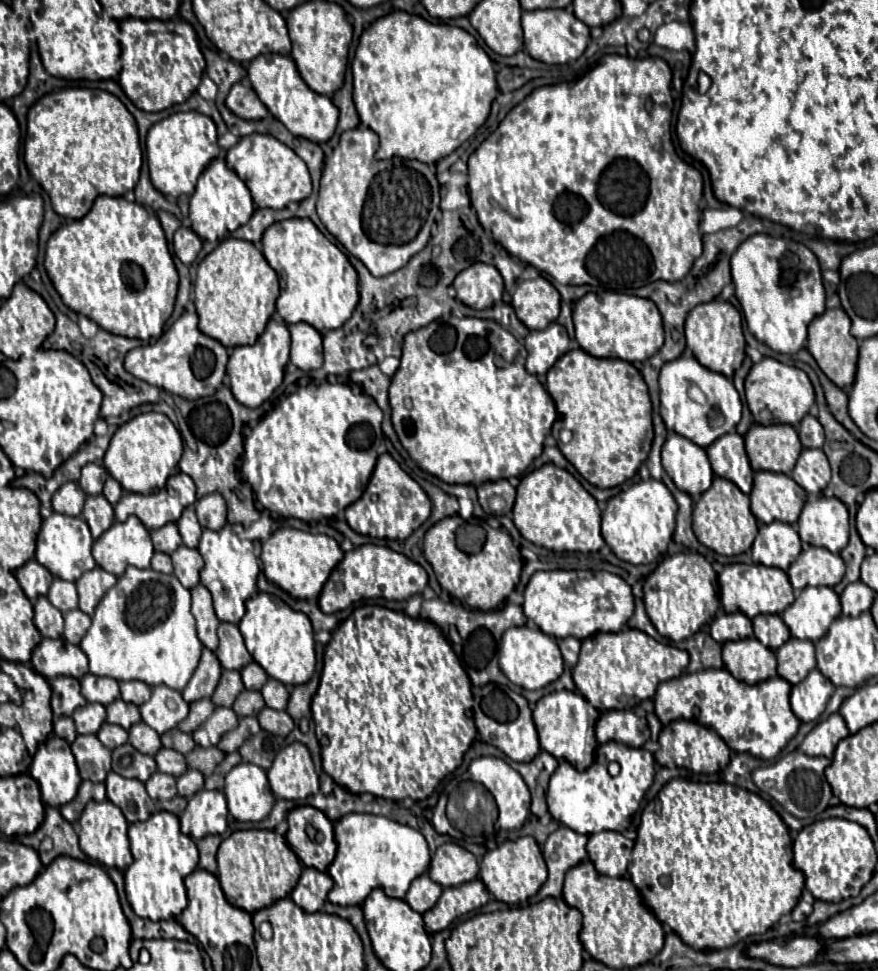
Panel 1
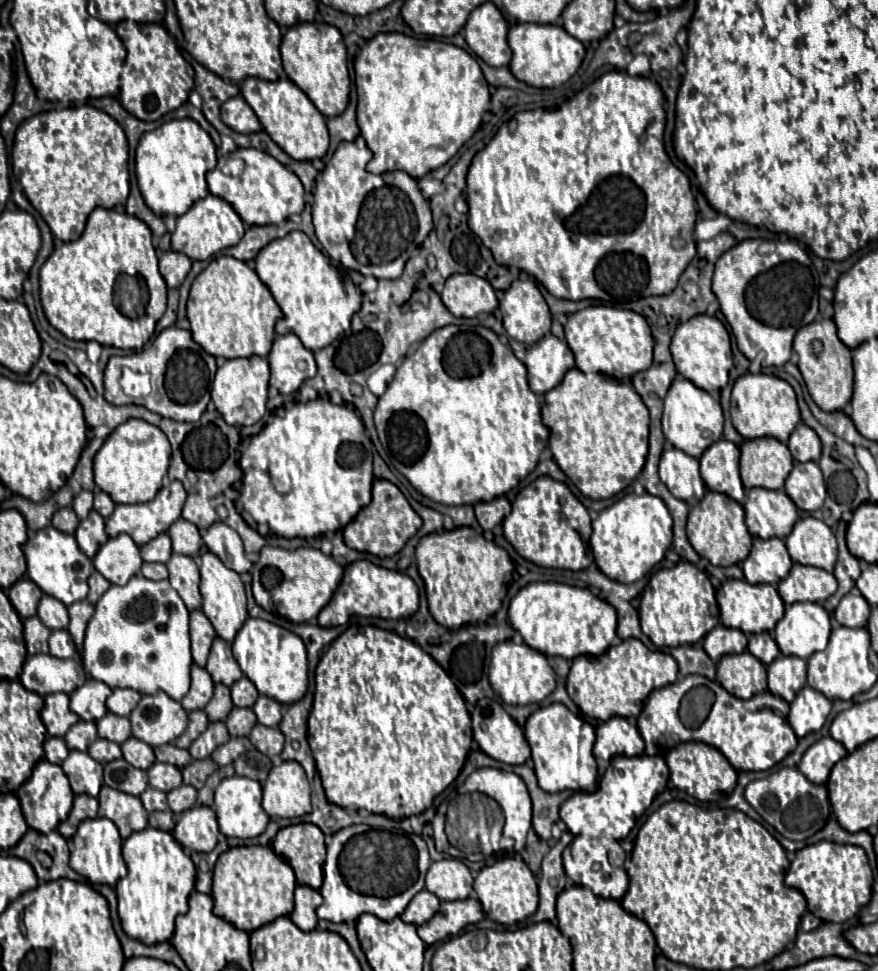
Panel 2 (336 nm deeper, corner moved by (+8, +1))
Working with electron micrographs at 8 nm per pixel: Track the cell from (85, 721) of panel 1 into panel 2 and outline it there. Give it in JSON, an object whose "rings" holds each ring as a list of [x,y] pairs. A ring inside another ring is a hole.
{"rings":[[[79,720],[75,724],[75,728],[71,728],[65,736],[65,742],[67,742],[67,748],[69,750],[79,750],[79,752],[87,752],[89,744],[97,738],[97,726],[95,722],[85,722],[85,720]]]}

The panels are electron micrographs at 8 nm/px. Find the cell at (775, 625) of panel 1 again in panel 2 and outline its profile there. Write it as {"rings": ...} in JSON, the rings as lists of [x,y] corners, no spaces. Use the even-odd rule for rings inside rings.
{"rings":[[[761,632],[761,634],[751,634],[749,636],[749,648],[747,648],[755,658],[763,660],[763,664],[771,664],[771,660],[775,660],[781,652],[775,644],[775,640],[771,638],[769,632]]]}

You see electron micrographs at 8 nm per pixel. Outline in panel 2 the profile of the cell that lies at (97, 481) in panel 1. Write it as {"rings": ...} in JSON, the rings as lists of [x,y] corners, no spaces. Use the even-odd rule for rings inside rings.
{"rings":[[[83,490],[79,496],[75,496],[75,500],[73,500],[73,510],[75,510],[75,514],[79,516],[79,520],[87,518],[87,514],[91,512],[91,508],[93,508],[93,494],[91,494],[91,492]]]}

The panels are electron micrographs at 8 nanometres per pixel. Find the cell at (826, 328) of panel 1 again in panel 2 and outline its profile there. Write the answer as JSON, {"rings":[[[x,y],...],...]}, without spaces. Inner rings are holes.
{"rings":[[[819,318],[813,324],[803,326],[793,340],[793,350],[797,352],[797,366],[803,374],[803,380],[807,384],[807,390],[815,404],[823,412],[839,412],[843,410],[853,394],[853,366],[851,366],[851,350],[839,340],[837,336],[837,326],[829,318]],[[821,340],[823,342],[823,352],[813,356],[811,354],[811,342]]]}

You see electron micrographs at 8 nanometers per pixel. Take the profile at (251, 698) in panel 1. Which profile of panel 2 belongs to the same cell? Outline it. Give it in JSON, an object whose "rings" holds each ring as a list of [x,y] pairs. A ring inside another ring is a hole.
{"rings":[[[233,708],[231,714],[225,720],[225,726],[229,728],[229,734],[235,736],[249,736],[251,728],[257,724],[255,714],[251,708]]]}

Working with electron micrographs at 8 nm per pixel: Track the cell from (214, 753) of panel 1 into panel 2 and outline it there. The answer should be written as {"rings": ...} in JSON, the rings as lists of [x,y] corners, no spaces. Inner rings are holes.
{"rings":[[[207,758],[207,760],[193,760],[187,768],[183,768],[183,784],[189,784],[189,786],[195,786],[197,790],[203,788],[205,780],[209,774],[213,774],[217,770],[217,764]]]}

